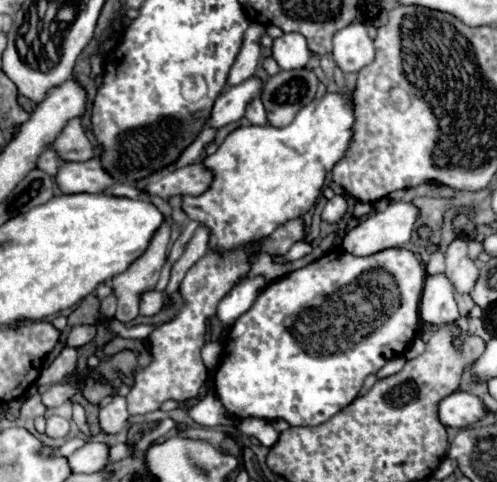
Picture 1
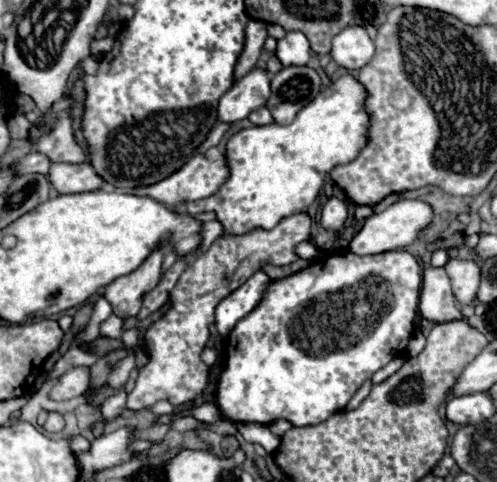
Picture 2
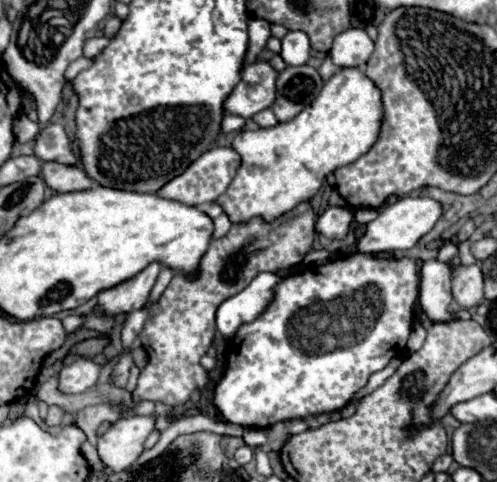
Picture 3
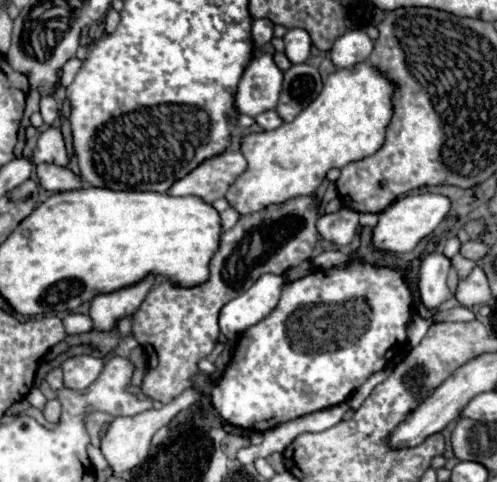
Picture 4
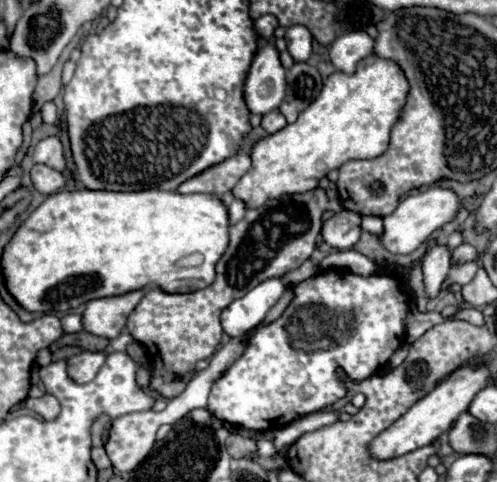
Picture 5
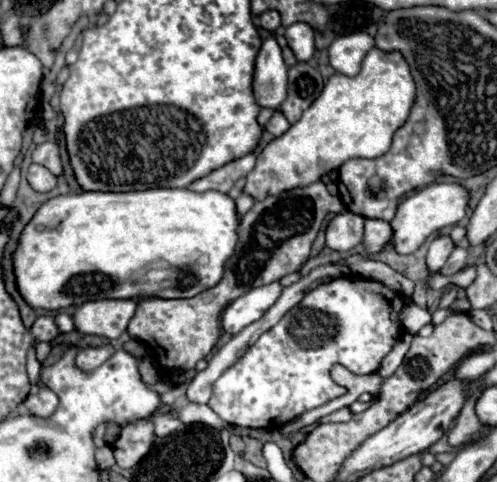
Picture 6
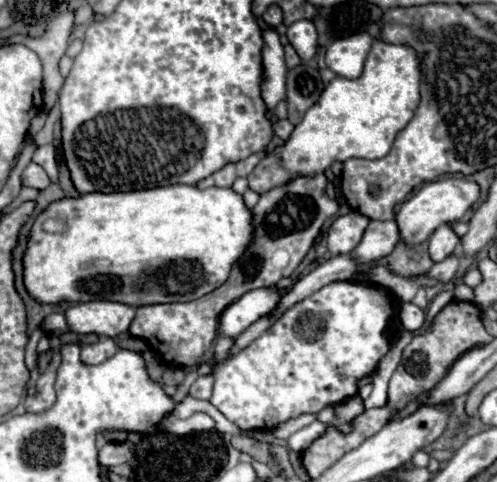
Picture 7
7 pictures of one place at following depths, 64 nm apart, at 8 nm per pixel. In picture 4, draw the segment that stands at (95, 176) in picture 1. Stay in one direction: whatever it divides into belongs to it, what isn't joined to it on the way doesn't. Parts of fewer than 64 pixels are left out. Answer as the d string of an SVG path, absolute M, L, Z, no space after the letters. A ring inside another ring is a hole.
M38 164L36 174L40 178L40 186L50 192L66 192L82 188L82 178L78 174L56 164Z

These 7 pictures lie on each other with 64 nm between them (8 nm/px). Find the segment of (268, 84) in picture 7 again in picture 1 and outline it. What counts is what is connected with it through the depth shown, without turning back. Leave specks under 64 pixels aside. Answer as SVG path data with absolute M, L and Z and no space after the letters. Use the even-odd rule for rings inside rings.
M250 78L244 84L230 86L228 92L222 92L208 118L208 126L212 128L222 128L226 124L232 124L244 116L244 108L252 96L258 96L262 90L262 82L258 78Z

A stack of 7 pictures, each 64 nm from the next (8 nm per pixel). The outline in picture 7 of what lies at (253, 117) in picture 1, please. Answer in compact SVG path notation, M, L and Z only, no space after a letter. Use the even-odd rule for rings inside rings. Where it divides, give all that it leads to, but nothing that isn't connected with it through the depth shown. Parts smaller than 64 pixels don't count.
M276 120L276 122L272 122L272 130L278 138L286 140L290 136L290 132L294 130L294 124L290 124L288 120Z

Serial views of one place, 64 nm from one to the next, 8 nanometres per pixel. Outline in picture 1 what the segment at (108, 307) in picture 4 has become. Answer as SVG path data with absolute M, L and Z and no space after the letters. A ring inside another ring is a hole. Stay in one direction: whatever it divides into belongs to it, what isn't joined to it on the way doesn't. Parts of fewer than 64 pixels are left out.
M148 196L148 200L162 212L164 216L164 222L162 226L154 232L148 248L144 250L144 254L140 258L136 258L130 268L118 276L112 278L112 288L118 296L118 310L116 310L116 320L120 322L130 322L138 316L138 300L140 300L140 294L146 292L146 290L152 290L160 278L160 270L166 262L166 248L168 248L168 242L170 242L170 232L172 232L172 208L166 200L160 200L160 196Z

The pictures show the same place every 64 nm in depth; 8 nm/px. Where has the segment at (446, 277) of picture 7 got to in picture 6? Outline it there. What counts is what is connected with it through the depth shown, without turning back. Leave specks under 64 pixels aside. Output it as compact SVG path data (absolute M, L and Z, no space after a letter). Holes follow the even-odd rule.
M456 246L456 248L452 250L452 256L448 258L448 264L444 266L444 272L442 272L442 274L454 274L454 272L462 270L464 264L466 264L466 260L468 260L468 256L470 256L470 252L468 252L466 248Z

